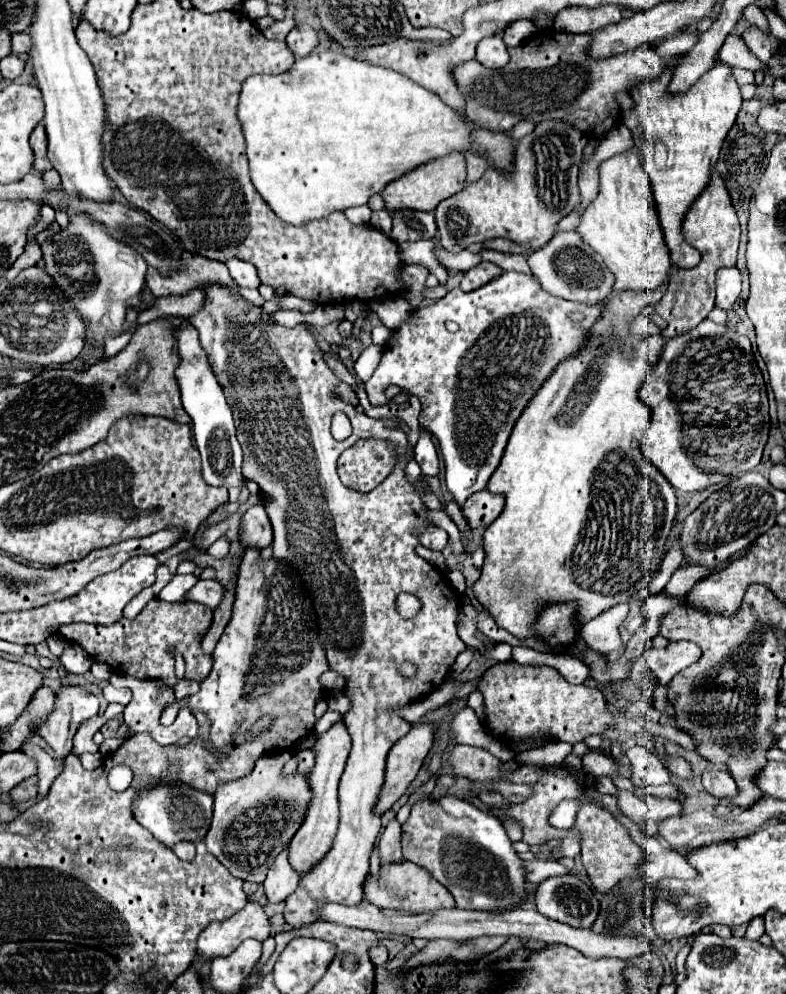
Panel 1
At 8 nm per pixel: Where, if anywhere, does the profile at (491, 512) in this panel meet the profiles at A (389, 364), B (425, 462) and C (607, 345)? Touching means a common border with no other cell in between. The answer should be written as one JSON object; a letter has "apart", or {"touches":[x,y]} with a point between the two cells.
{"A":{"touches":[471,494]},"B":"apart","C":{"touches":[503,506]}}

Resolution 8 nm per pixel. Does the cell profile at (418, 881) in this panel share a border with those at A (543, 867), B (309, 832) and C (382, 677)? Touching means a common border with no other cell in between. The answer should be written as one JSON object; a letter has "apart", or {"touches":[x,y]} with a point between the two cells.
{"A":"apart","B":"apart","C":{"touches":[363,885]}}

